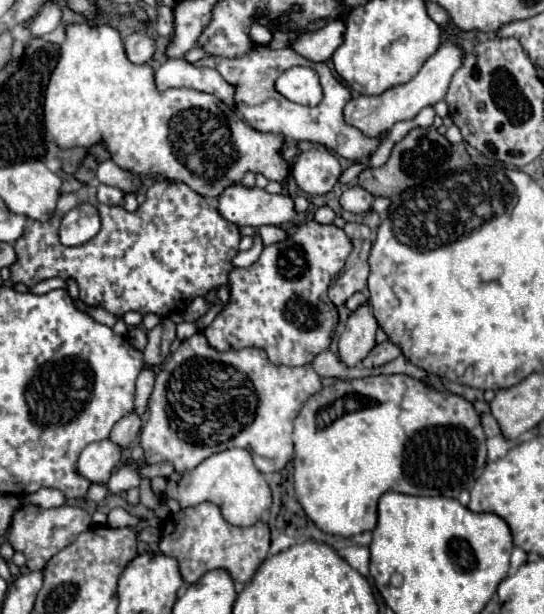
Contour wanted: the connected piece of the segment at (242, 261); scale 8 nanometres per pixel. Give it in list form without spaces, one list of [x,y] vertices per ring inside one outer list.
[[[255,234],[253,246],[251,246],[247,252],[239,252],[237,258],[233,260],[233,264],[239,266],[239,268],[247,268],[247,266],[251,266],[251,264],[259,258],[261,250],[263,250],[263,240],[259,240],[259,234]]]

